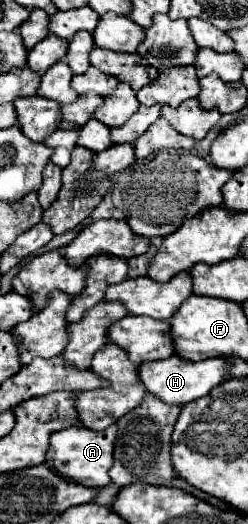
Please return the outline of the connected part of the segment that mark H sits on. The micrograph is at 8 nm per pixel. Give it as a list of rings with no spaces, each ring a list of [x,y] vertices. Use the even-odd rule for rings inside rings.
[[[169,357],[161,361],[147,361],[139,365],[139,381],[143,383],[145,391],[159,397],[163,403],[179,405],[191,403],[203,395],[207,395],[213,387],[221,385],[227,379],[229,363],[225,359],[203,359],[203,361],[183,361],[179,357]]]

